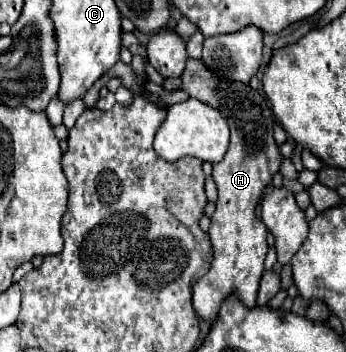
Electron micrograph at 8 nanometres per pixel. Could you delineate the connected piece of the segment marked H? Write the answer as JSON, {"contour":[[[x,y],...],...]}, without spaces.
{"contour":[[[189,57],[187,67],[181,75],[181,91],[225,113],[231,129],[231,145],[225,157],[219,163],[213,163],[213,181],[217,185],[219,199],[217,209],[211,217],[209,237],[215,257],[209,273],[193,285],[193,309],[201,321],[211,323],[217,317],[221,301],[229,295],[237,295],[237,299],[245,307],[255,307],[257,289],[265,269],[267,255],[267,227],[257,217],[255,209],[263,187],[271,183],[273,173],[277,173],[279,169],[281,153],[273,139],[273,113],[269,109],[269,103],[257,89],[251,89],[249,85],[239,81],[221,79],[201,59]]]}

